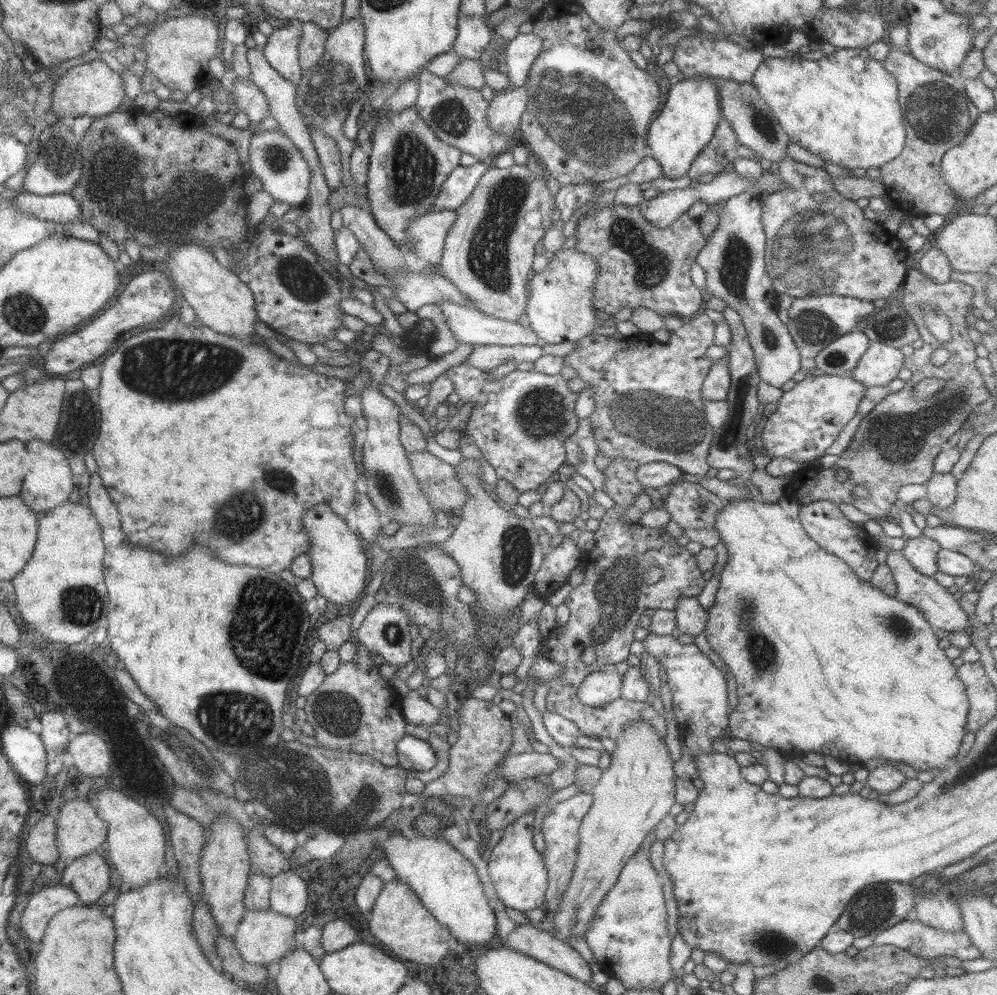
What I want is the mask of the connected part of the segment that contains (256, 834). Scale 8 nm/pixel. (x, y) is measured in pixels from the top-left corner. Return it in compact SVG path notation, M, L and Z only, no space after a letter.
M255 827L248 833L247 848L251 870L270 878L284 871L292 870L290 859L284 856L262 833L262 827Z

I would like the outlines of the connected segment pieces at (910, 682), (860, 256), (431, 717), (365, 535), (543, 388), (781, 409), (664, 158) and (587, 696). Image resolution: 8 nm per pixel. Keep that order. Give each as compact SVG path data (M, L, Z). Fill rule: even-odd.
M782 497L776 504L735 500L726 502L725 508L714 523L721 542L727 548L728 559L720 576L720 588L716 592L714 605L707 610L705 626L710 648L722 658L737 680L738 704L729 714L727 736L749 742L758 742L765 748L777 749L790 757L809 752L832 755L847 762L864 762L872 758L898 761L912 766L917 772L946 767L954 762L964 738L970 704L966 686L956 676L957 668L952 664L945 650L938 646L938 638L924 615L915 606L900 601L895 596L884 594L869 582L863 582L841 558L828 554L814 542L799 520L802 505L793 499Z
M784 157L780 159L779 177L782 181L782 188L778 192L770 193L762 204L761 221L764 227L765 235L767 236L765 245L765 264L766 272L768 272L775 292L779 294L788 294L792 297L804 298L808 296L816 296L818 294L836 294L844 295L846 298L857 298L865 301L872 301L877 298L892 300L898 290L901 290L905 284L905 276L907 268L905 260L908 257L905 246L896 238L895 234L886 230L883 225L877 220L869 220L865 218L864 211L858 206L857 201L844 198L843 194L834 188L832 178L823 168L809 166L800 163L792 157ZM814 194L822 194L826 201L814 200Z
M411 691L402 697L401 714L406 723L430 727L440 720L440 710L425 699L422 691Z
M358 490L357 508L349 513L347 524L350 530L372 545L382 530L382 524L379 513L364 492L366 490Z
M464 361L446 370L446 378L450 378L453 391L460 396L463 403L473 404L471 417L467 422L465 433L480 450L490 466L494 467L498 479L508 482L519 491L543 489L546 480L556 471L565 471L566 453L564 442L573 436L578 427L578 416L574 413L574 405L578 393L570 391L568 381L560 373L550 376L538 371L520 371L516 369L500 379L488 379L488 371L482 371Z
M806 375L779 397L778 408L764 418L762 426L763 450L770 451L772 458L786 458L810 465L836 441L840 431L856 416L865 386L856 379L834 375Z
M683 78L681 81L673 81L664 107L650 123L646 137L649 156L656 158L664 172L664 178L676 180L687 174L696 156L712 139L718 123L722 120L720 112L717 89L708 78Z
M612 668L588 673L580 683L578 700L586 706L600 708L610 702L621 700L623 675Z

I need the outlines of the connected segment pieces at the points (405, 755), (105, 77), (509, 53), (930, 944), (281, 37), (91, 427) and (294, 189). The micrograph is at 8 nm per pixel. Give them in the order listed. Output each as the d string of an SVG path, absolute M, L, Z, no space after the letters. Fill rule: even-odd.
M404 735L396 747L398 754L398 766L404 770L422 772L430 770L436 765L439 753L432 749L428 741L416 738L412 735Z
M101 58L73 66L60 76L51 93L50 111L61 120L77 116L101 117L118 110L125 98L122 75L114 71Z
M518 34L516 38L500 43L504 51L502 68L505 70L512 88L524 86L530 67L542 52L542 39L536 34Z
M905 919L903 922L898 922L898 925L892 926L876 935L872 943L877 946L894 946L926 960L936 959L939 956L951 956L952 958L958 958L960 961L981 958L981 951L977 950L970 943L969 937L964 932L945 932L944 930L937 930L937 928L925 926L925 924L914 920Z
M289 23L282 28L274 29L266 45L262 47L262 52L270 66L278 71L282 78L295 85L304 72L300 66L298 54L300 38L300 30L294 24Z
M66 379L60 420L58 421L54 439L49 443L54 446L54 448L62 450L64 457L68 460L68 463L70 463L75 492L78 492L80 496L88 493L91 479L90 473L86 468L85 456L94 448L94 444L98 439L101 419L98 403L99 394L97 389L90 389L84 386L84 382L82 382L81 379Z
M262 130L250 136L249 162L251 174L262 182L262 191L276 202L284 202L292 208L304 207L310 196L310 166L302 152L292 144L282 131Z

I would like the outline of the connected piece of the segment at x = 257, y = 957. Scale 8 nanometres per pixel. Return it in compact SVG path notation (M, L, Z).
M270 910L246 911L233 935L233 942L240 957L246 962L268 966L271 962L285 958L290 952L296 950L294 935L296 933L295 920L287 918Z

